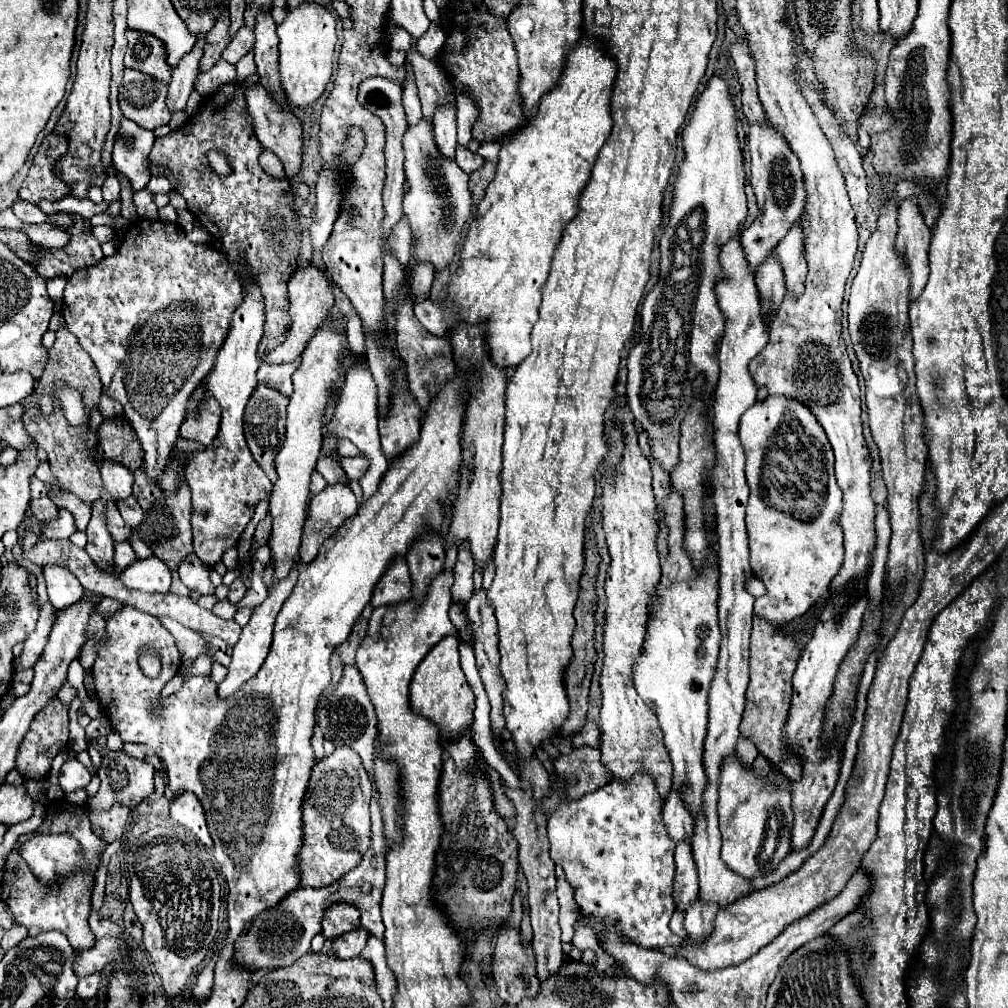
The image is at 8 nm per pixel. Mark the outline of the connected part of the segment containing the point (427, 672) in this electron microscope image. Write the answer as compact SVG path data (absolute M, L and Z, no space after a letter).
M446 636L440 640L428 656L418 664L412 682L410 682L410 708L414 714L420 714L434 722L440 730L440 746L446 748L458 736L470 730L474 720L474 694L464 678L458 660L458 640L454 636Z

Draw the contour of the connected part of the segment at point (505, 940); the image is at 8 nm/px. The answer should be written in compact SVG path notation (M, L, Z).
M504 926L498 928L498 936L496 936L496 952L494 952L494 980L496 980L496 988L498 988L498 996L504 1004L520 1004L524 998L536 998L540 984L536 978L536 970L534 970L534 954L532 948L524 950L520 944L520 932L514 930L512 926Z

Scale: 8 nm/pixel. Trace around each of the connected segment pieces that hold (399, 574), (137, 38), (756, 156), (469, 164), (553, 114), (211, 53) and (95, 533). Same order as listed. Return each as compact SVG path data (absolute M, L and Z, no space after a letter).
M398 558L394 560L394 564L390 564L386 574L376 584L370 606L378 608L378 606L392 606L398 602L406 602L410 600L410 588L412 582L410 582L406 560Z
M132 28L126 30L126 38L126 68L134 68L158 80L170 82L172 72L166 62L166 48L162 48L162 42L156 36L150 36L146 32L134 32Z
M768 120L764 124L750 126L748 134L748 152L752 158L750 168L750 184L758 198L758 218L742 232L742 248L746 252L746 260L750 262L752 270L762 264L762 260L770 254L770 250L778 244L778 240L788 232L794 220L802 216L806 204L806 190L802 184L802 170L800 160L794 156L792 148L788 146L782 132L772 128Z
M458 144L458 148L456 148L454 160L456 160L458 166L460 166L464 172L468 172L468 174L474 172L474 170L478 170L478 168L482 166L482 162L484 162L484 158L482 158L480 154L474 154L474 152L468 150L468 146L460 146L460 144Z
M578 40L574 52L570 52L568 56L568 62L566 62L566 68L564 68L564 74L558 82L558 86L548 92L542 100L540 100L540 108L538 108L538 114L536 118L530 122L530 126L526 126L526 130L522 134L518 134L514 140L510 140L508 144L502 146L500 150L500 162L498 162L498 172L496 172L496 178L488 184L486 188L486 196L484 200L480 202L478 206L478 212L474 216L474 222L470 224L470 230L468 230L468 236L464 240L464 246L462 246L462 252L460 252L460 266L458 270L452 274L450 278L450 284L448 284L448 292L450 296L446 298L446 306L436 306L434 302L420 302L420 304L414 304L414 314L416 318L420 320L420 324L436 334L436 336L444 336L452 324L456 320L464 320L464 322L470 322L470 324L476 324L476 322L482 322L482 320L488 320L488 346L490 346L490 354L494 358L496 364L506 364L506 366L516 366L520 364L528 354L530 354L530 330L534 326L534 322L538 320L538 308L540 308L540 302L542 302L542 294L540 294L540 288L542 284L546 282L546 276L548 276L548 270L550 270L550 260L552 260L552 252L554 252L554 246L558 244L560 240L560 234L562 234L562 228L566 226L566 222L570 222L574 216L576 216L576 204L578 204L578 196L580 192L584 190L588 178L590 178L590 170L594 166L594 160L596 160L596 154L598 150L602 148L602 144L606 142L606 138L610 136L610 130L612 130L612 118L610 118L610 110L608 110L608 104L610 104L610 92L612 92L612 82L614 82L614 68L616 64L608 58L606 52L602 52L600 44L594 42L594 40Z
M222 12L222 16L218 16L214 28L206 34L206 46L204 46L204 56L200 60L200 72L208 72L220 58L222 50L228 46L230 36L228 36L228 12Z
M104 498L98 500L98 504L92 504L92 518L86 528L88 534L86 552L100 570L114 572L114 538L108 530L106 508L108 502Z

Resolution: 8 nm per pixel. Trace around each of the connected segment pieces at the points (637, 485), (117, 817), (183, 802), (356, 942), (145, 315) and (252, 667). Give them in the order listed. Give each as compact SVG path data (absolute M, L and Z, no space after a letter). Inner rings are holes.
M628 408L616 410L616 420L622 424L626 434L624 460L616 468L616 480L602 478L602 526L610 552L610 568L606 572L606 614L604 614L604 664L600 676L602 708L600 708L600 730L602 730L602 764L618 780L630 780L638 772L648 772L658 788L662 800L672 790L672 760L662 742L662 728L650 708L634 688L634 660L640 656L644 642L644 626L650 616L652 594L660 580L660 558L658 558L658 522L654 516L654 492L652 472L648 460L642 456L634 416Z
M114 806L106 812L92 812L88 814L90 822L92 822L92 828L102 828L102 838L106 842L114 842L114 840L120 840L122 834L124 834L124 828L128 824L128 816L130 816L130 810L128 808L122 808L122 806Z
M182 792L170 804L172 820L176 820L180 826L184 826L184 828L188 828L192 832L198 832L198 824L200 824L202 814L204 814L204 808L202 808L200 800L196 800L196 796L192 792Z
M358 928L358 930L352 930L352 932L346 932L342 936L338 936L334 942L332 942L332 952L334 956L346 960L346 958L356 958L360 956L362 948L366 946L366 940L370 938L370 934L364 930L364 928Z
M138 218L126 228L112 256L68 278L64 290L66 328L78 338L82 350L98 368L104 394L124 406L124 414L146 452L144 464L150 478L162 478L162 468L186 418L186 404L212 372L216 354L228 336L232 314L242 300L244 288L226 256L208 244L192 244L178 224L164 220Z
M294 568L284 580L280 580L274 588L270 588L268 592L268 598L256 608L256 612L252 614L250 622L242 628L242 634L240 634L240 640L238 644L234 646L234 654L232 654L232 662L228 666L228 676L224 678L224 682L218 686L218 696L220 698L226 698L230 694L234 694L238 688L242 688L242 684L250 678L256 676L256 672L260 670L260 666L264 664L268 652L270 652L270 646L272 646L272 630L274 630L274 622L276 622L276 616L282 608L282 604L288 600L288 596L292 594L292 588L296 584L296 578L298 578L298 568Z

